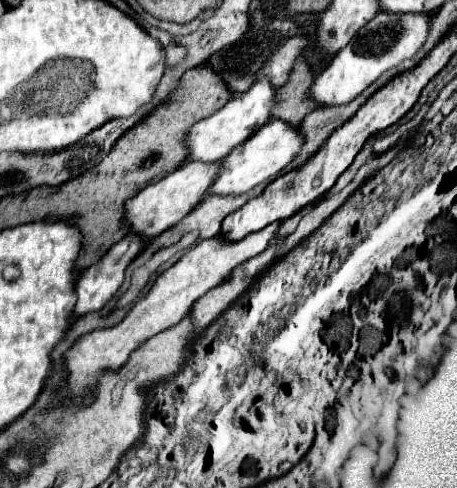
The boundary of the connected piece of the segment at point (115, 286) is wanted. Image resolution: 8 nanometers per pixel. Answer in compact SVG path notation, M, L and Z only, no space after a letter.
M127 234L125 238L121 238L117 244L113 244L107 254L93 266L85 268L83 272L79 272L77 280L75 280L75 294L77 294L77 302L75 302L75 308L73 308L73 316L83 316L83 314L89 314L89 312L97 312L101 310L109 300L111 296L119 290L119 286L123 284L123 278L125 278L125 268L131 264L131 260L139 254L139 248L143 248L143 238L141 236L135 236L135 234Z

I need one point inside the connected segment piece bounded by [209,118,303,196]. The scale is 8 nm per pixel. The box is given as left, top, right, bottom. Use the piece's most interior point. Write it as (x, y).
(263, 156)

